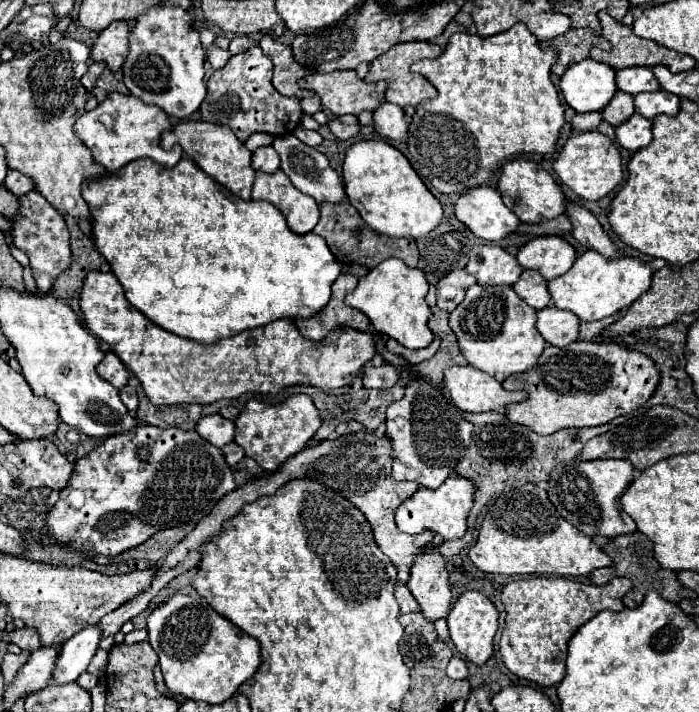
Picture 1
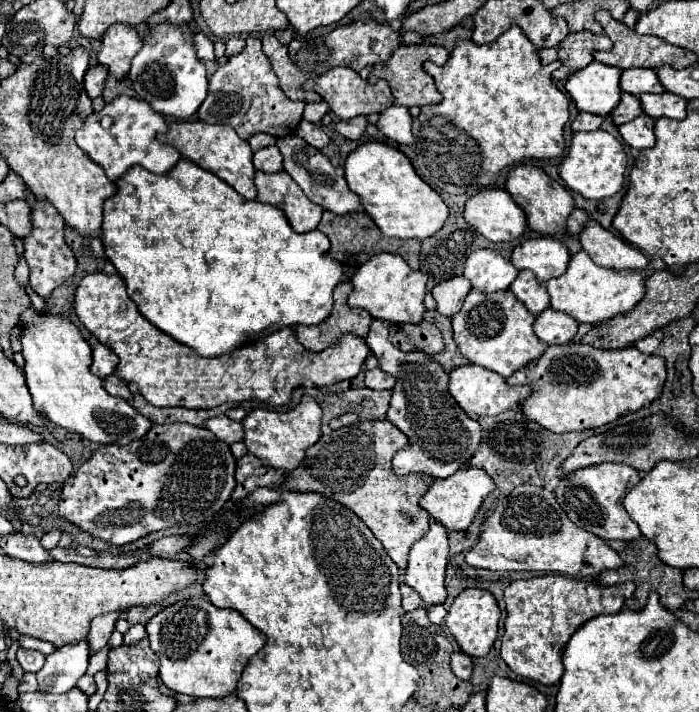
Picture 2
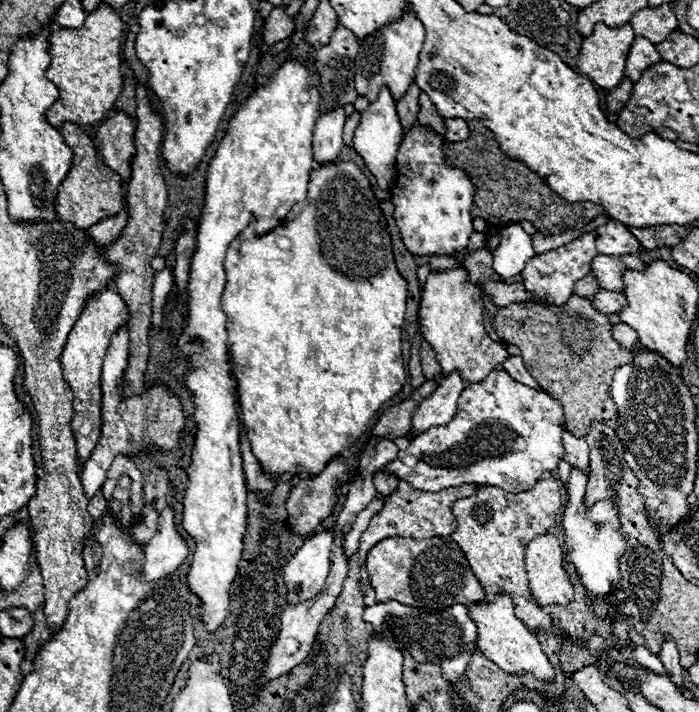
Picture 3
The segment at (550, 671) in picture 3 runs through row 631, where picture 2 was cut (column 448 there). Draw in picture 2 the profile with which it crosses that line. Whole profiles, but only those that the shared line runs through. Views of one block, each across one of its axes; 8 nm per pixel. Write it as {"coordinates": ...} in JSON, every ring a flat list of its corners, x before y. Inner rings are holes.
{"coordinates":[[464,466,460,468,460,472,452,474,450,478,444,480,434,480,434,484,430,486,430,490,424,494,424,498,420,500,420,506,438,522,442,522,448,530,466,530,476,512,480,510,482,502,486,500,486,496,490,492,496,490,494,480,488,476,488,472,484,468,474,468,474,466]]}

